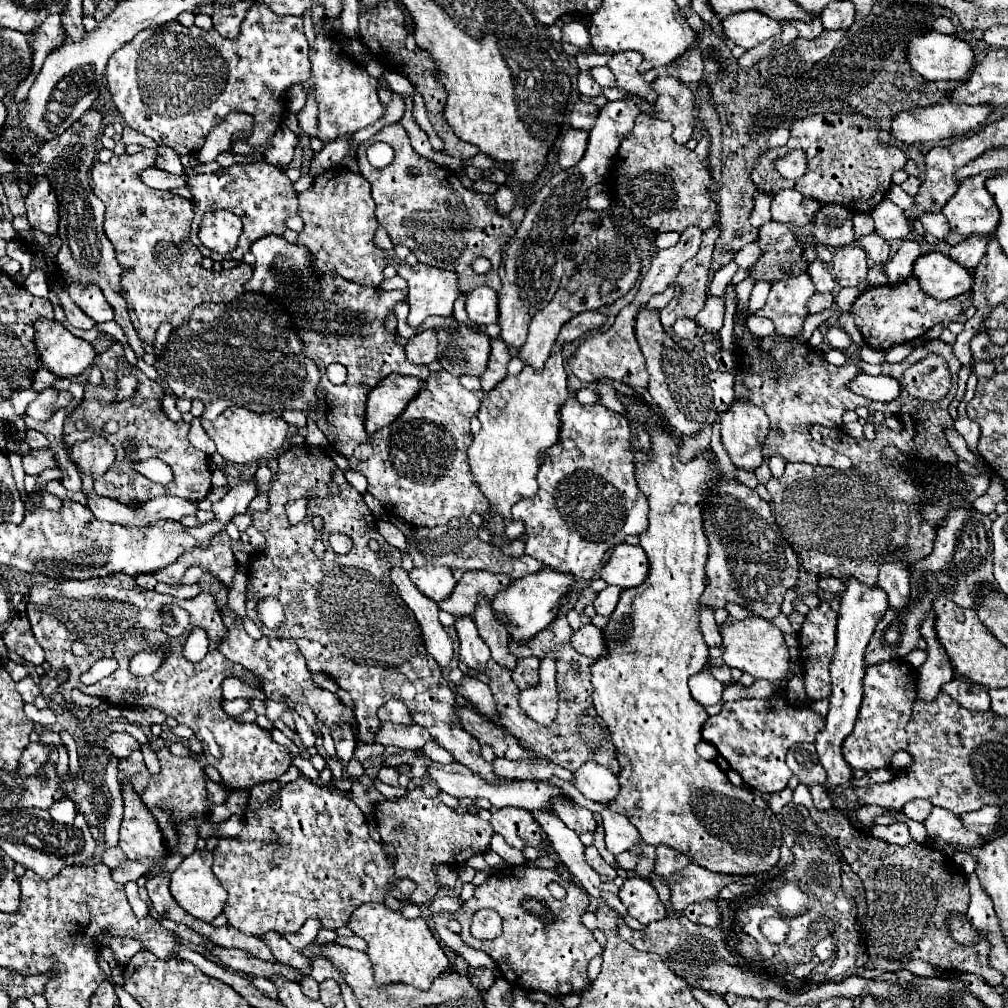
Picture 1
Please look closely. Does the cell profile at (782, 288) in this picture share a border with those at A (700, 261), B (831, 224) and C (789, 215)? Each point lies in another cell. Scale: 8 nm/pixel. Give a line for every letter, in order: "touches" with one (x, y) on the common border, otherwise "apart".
A: apart
B: apart
C: apart

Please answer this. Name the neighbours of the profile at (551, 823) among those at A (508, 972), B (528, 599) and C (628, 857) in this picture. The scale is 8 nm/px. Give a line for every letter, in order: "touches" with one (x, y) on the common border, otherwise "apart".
A: touches (582, 888)
B: apart
C: apart

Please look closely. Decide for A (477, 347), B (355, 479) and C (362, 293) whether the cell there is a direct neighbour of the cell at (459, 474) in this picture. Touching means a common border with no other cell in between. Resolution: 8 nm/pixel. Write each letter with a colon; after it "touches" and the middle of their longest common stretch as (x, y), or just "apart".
A: touches (450, 373)
B: touches (364, 477)
C: touches (359, 445)

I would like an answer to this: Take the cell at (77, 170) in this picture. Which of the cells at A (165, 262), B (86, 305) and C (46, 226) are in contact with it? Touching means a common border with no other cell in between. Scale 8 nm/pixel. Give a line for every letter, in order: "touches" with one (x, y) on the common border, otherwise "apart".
A: touches (115, 254)
B: touches (101, 292)
C: touches (56, 199)

